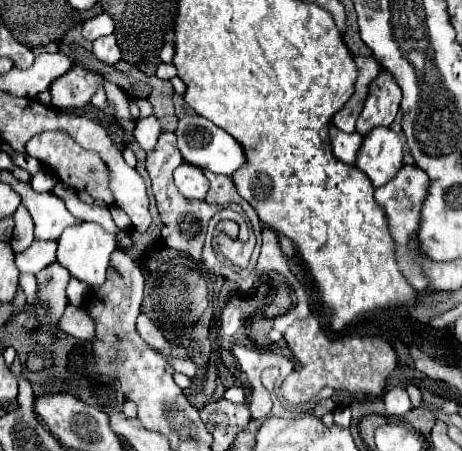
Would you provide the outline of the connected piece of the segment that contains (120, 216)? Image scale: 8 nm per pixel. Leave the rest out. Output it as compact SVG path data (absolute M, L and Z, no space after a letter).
M112 205L112 207L110 207L110 213L112 213L112 219L114 219L114 223L116 223L116 227L118 227L118 229L128 231L128 229L132 227L130 217L124 213L122 209L116 209L116 205Z

